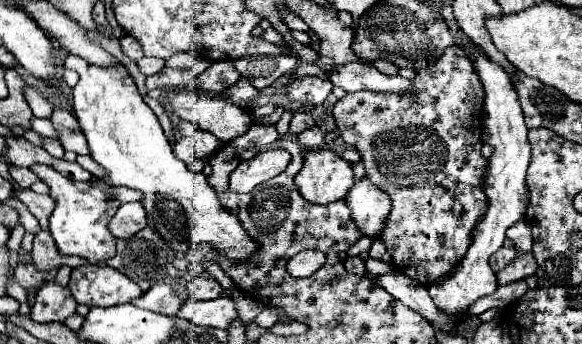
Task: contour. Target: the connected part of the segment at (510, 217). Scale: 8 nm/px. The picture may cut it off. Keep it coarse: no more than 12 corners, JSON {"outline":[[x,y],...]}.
{"outline":[[478,47],[488,211],[460,269],[428,291],[462,313],[498,289],[488,265],[524,219],[528,127],[506,71]]}

